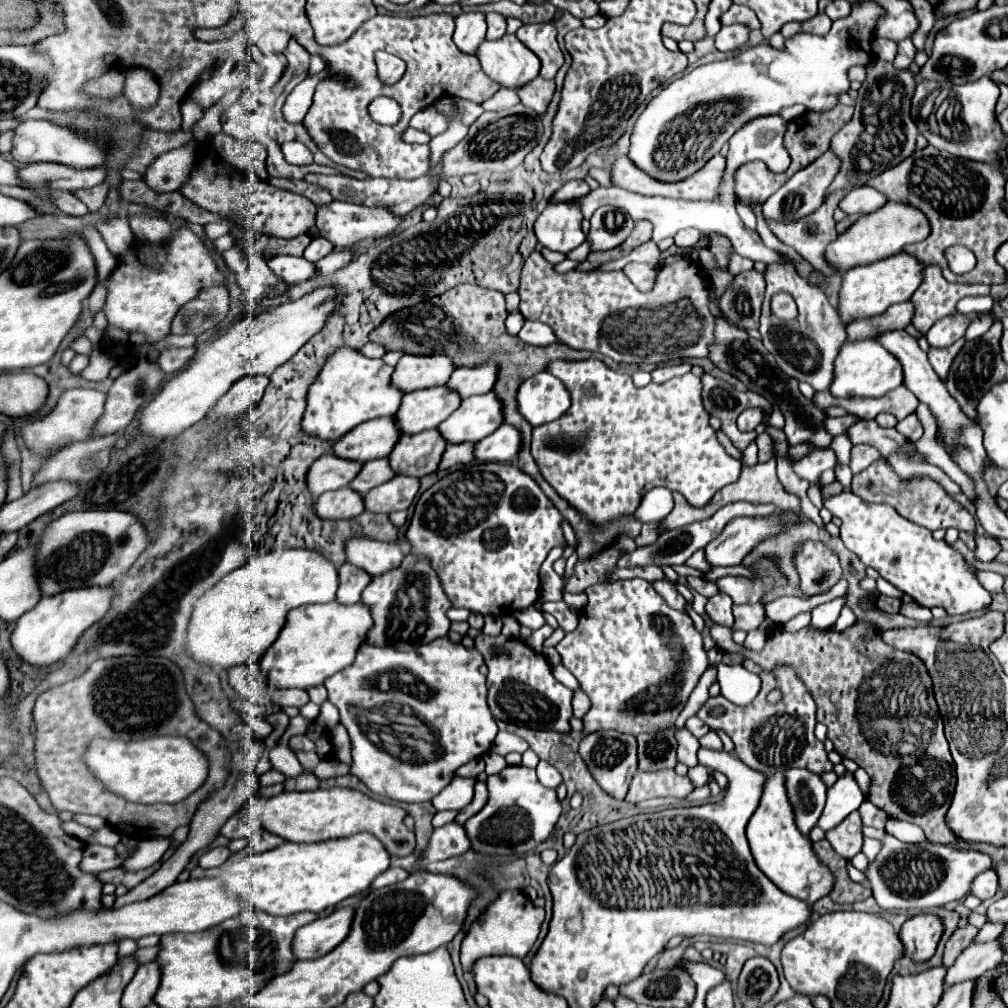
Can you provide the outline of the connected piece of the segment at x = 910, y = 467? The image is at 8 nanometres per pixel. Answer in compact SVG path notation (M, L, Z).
M908 441L900 450L891 454L886 459L892 465L894 471L901 478L909 478L913 475L929 476L937 481L948 494L957 494L961 488L952 481L940 468L931 464L923 464L910 459L908 451L916 450L913 442Z

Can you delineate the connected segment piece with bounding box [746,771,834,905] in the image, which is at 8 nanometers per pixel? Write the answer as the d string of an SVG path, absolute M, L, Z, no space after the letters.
M778 771L768 777L768 783L764 785L764 795L760 799L760 807L752 815L746 835L748 835L748 843L754 853L754 861L758 869L778 889L782 889L784 893L796 899L806 901L808 905L814 905L818 899L830 895L834 887L834 875L828 869L828 865L824 865L816 857L812 849L812 841L804 837L796 827L792 805L788 801L788 793L784 785L784 771Z

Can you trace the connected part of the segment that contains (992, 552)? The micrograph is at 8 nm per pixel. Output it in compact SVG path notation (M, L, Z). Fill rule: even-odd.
M976 535L976 557L980 561L992 561L996 559L996 555L1000 553L1000 545L996 539L988 537L988 535Z

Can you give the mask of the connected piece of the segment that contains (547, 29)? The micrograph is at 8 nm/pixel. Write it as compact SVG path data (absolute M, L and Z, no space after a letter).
M534 23L534 25L522 25L516 31L516 37L540 59L540 77L542 79L554 79L556 71L564 63L562 51L556 43L556 29L550 23Z

